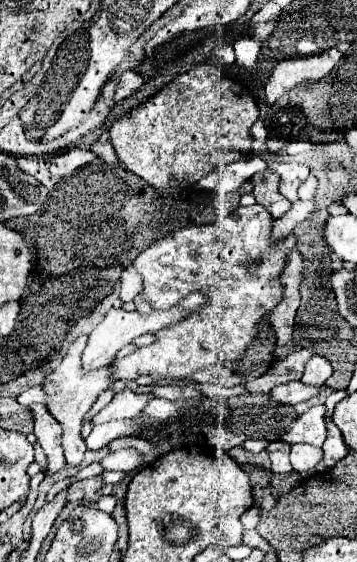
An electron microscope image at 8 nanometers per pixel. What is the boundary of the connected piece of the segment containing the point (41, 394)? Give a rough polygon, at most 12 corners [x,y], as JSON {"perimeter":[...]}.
{"perimeter":[[41,387],[23,391],[17,401],[21,405],[45,403]]}

